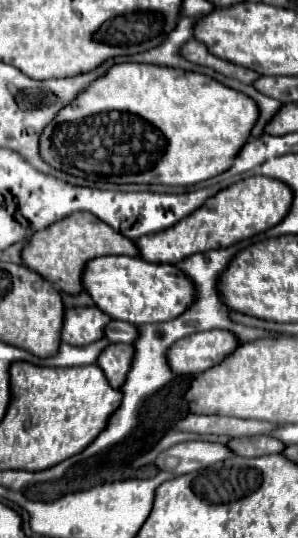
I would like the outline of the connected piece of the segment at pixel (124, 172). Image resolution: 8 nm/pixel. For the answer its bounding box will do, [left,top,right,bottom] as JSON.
[39,62,257,186]

